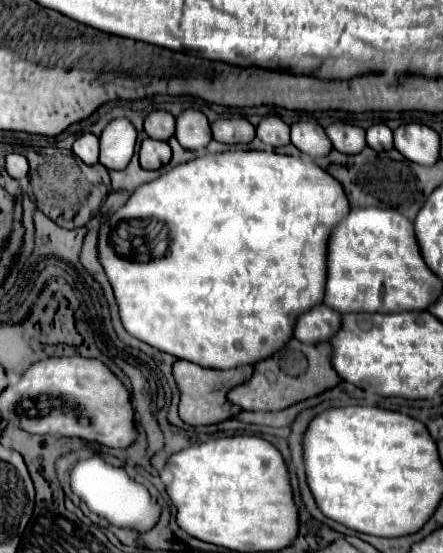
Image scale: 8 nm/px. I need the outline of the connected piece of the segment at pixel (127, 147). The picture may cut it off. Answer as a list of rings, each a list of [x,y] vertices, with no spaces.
[[[126,118],[112,120],[100,136],[100,164],[108,170],[124,170],[134,154],[136,128]]]

